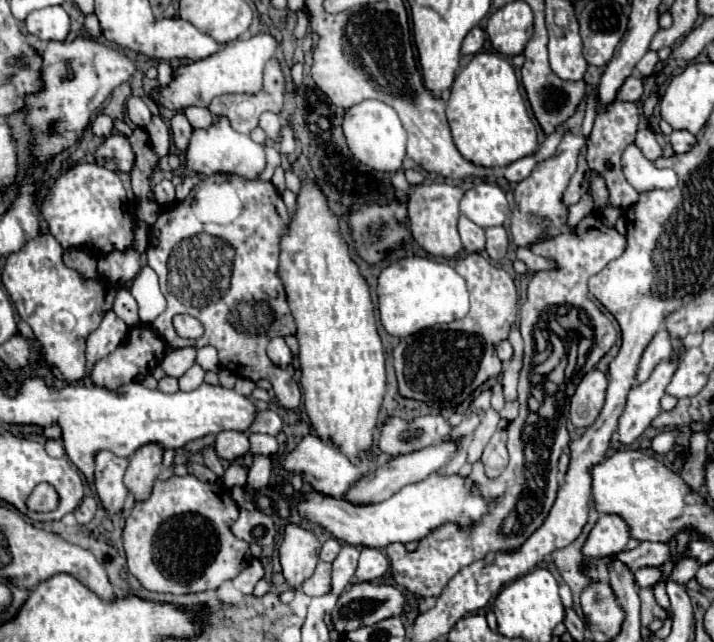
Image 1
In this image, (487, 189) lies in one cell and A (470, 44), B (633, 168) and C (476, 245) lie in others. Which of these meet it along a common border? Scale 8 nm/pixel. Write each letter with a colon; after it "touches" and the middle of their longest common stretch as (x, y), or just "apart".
A: apart
B: apart
C: touches (473, 221)

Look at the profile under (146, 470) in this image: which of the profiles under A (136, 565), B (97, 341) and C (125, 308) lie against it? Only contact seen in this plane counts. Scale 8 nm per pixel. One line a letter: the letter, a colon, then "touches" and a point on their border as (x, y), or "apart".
A: touches (149, 493)
B: apart
C: apart

